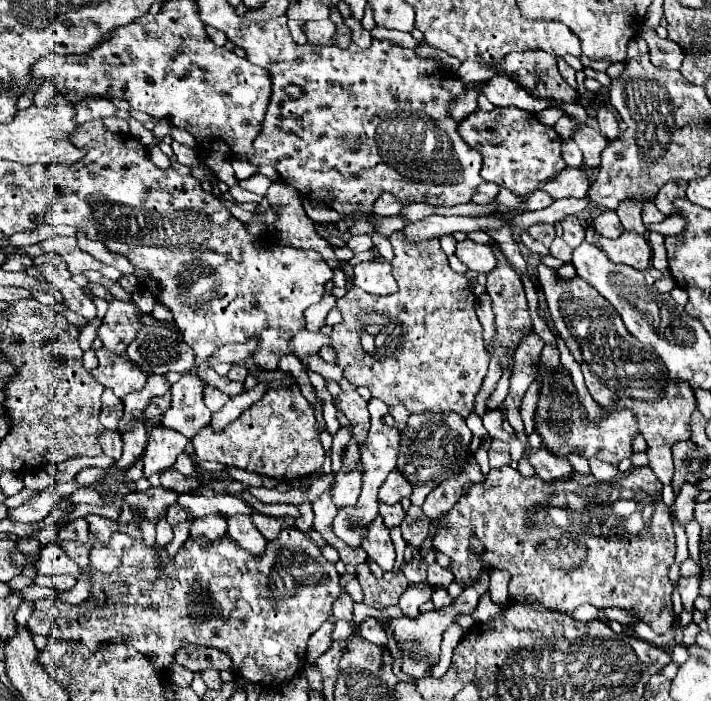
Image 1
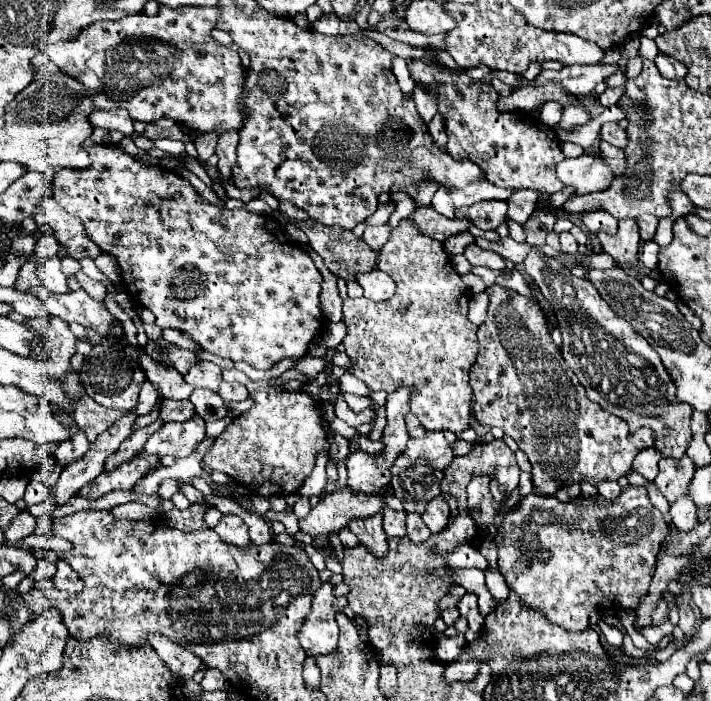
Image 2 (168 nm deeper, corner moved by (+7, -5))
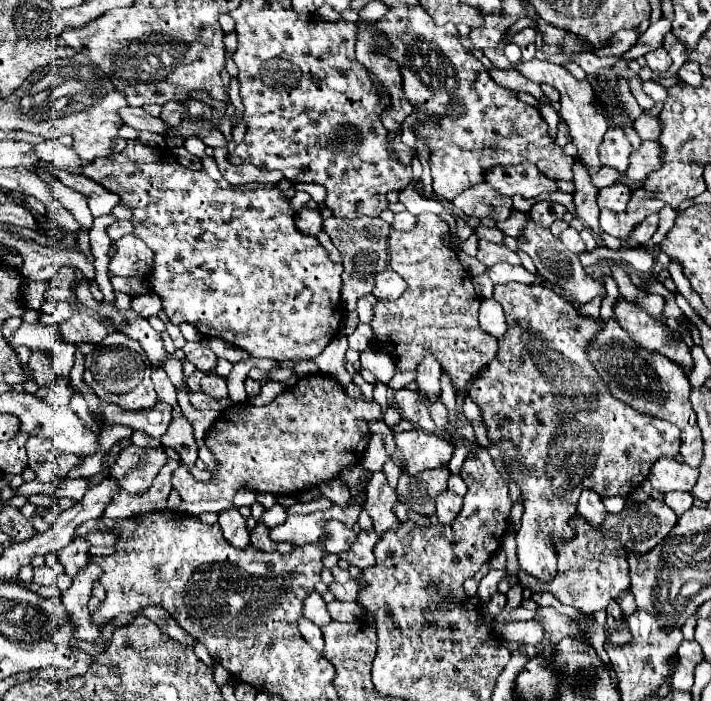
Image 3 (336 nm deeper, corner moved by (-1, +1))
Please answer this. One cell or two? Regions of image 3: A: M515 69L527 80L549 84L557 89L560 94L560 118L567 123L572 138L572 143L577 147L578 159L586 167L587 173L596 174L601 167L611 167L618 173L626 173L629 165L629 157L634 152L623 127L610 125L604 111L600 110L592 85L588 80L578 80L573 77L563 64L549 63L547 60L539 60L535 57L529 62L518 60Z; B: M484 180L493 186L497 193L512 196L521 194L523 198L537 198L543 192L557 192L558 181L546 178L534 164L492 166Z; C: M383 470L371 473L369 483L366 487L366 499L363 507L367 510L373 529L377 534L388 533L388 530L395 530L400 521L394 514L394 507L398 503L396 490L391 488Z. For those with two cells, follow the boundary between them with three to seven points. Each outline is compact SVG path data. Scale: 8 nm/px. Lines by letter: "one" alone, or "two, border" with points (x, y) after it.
A: two, border (610, 125), (604, 131), (597, 150), (602, 166)
B: one
C: one

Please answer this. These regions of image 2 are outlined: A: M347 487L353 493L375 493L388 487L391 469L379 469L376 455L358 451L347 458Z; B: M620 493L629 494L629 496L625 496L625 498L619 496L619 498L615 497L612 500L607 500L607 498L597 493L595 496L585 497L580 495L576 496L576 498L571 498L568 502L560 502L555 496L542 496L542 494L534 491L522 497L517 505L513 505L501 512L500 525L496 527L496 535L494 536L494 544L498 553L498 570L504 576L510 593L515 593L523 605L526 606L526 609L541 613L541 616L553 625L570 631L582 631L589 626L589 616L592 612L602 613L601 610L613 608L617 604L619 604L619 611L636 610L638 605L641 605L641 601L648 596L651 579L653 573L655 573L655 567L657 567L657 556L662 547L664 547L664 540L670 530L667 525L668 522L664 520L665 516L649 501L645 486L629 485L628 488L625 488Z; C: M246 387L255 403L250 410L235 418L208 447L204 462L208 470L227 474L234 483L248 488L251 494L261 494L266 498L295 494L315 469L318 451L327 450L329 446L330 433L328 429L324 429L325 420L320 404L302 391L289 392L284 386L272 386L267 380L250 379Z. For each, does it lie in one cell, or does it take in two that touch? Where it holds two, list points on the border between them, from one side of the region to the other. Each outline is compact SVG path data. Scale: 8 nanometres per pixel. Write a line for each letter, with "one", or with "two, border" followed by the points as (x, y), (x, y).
A: one
B: one
C: one

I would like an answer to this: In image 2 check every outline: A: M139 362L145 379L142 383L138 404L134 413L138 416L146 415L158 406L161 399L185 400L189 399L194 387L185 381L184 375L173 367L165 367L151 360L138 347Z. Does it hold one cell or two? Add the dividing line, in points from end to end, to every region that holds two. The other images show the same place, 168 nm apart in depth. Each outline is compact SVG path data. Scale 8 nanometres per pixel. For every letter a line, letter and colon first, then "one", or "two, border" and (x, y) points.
A: two, border (145, 378), (152, 384), (161, 398)

